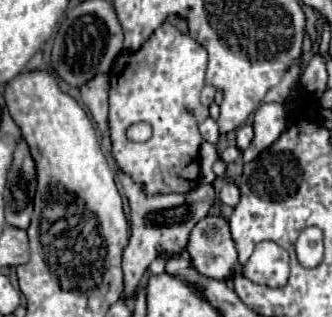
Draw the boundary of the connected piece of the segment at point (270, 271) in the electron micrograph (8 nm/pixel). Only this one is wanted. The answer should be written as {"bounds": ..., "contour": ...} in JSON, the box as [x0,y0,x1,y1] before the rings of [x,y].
{"bounds":[230,242,288,288],"contour":[[[260,242],[254,248],[246,266],[235,265],[230,277],[240,270],[242,274],[258,284],[266,284],[270,288],[280,288],[288,280],[288,252],[280,248],[276,242]]]}

